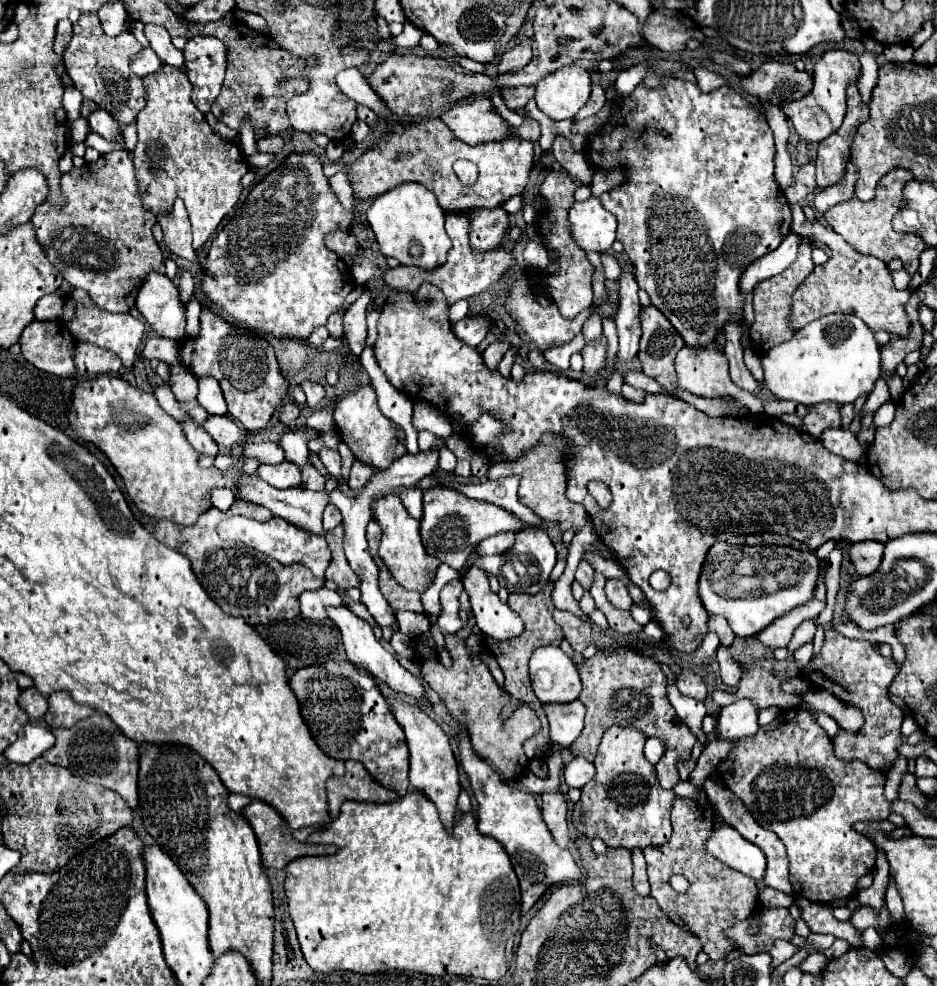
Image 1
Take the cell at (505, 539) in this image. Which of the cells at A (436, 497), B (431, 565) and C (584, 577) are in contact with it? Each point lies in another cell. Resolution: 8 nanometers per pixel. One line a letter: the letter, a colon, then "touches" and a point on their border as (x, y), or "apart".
A: touches (494, 534)
B: apart
C: apart

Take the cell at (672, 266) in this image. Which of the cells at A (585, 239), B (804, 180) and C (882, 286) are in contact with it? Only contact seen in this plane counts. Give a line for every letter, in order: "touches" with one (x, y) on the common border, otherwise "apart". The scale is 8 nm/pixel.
A: touches (612, 214)
B: touches (786, 197)
C: touches (791, 217)

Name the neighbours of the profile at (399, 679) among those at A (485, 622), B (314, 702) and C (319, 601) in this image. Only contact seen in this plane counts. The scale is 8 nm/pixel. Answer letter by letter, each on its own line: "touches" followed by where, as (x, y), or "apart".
A: apart
B: touches (360, 669)
C: touches (330, 607)

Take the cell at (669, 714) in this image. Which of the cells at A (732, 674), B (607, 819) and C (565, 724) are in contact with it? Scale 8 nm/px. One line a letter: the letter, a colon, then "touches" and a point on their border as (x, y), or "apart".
A: apart
B: touches (606, 730)
C: touches (583, 722)

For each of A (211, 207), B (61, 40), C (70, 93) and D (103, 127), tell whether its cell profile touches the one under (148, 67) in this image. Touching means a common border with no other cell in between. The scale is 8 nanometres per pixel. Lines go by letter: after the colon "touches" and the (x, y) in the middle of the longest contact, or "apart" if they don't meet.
A: touches (153, 72)
B: apart
C: apart
D: apart

